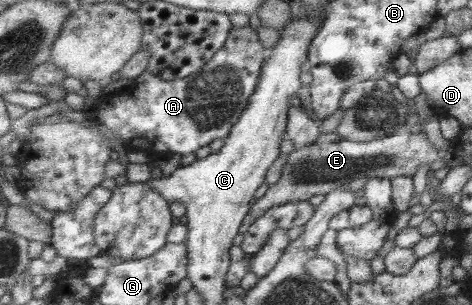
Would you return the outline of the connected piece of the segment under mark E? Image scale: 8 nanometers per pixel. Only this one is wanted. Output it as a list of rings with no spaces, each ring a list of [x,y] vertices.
[[[407,126],[398,127],[390,136],[371,140],[370,142],[351,142],[341,139],[335,132],[321,134],[310,146],[294,149],[286,155],[283,173],[279,181],[270,186],[267,192],[251,206],[245,220],[240,226],[240,234],[245,235],[249,226],[263,216],[271,207],[279,206],[288,201],[307,201],[312,196],[335,191],[337,188],[362,177],[389,178],[397,176],[413,177],[420,165],[437,166],[442,154],[429,142],[426,134],[411,134]]]

